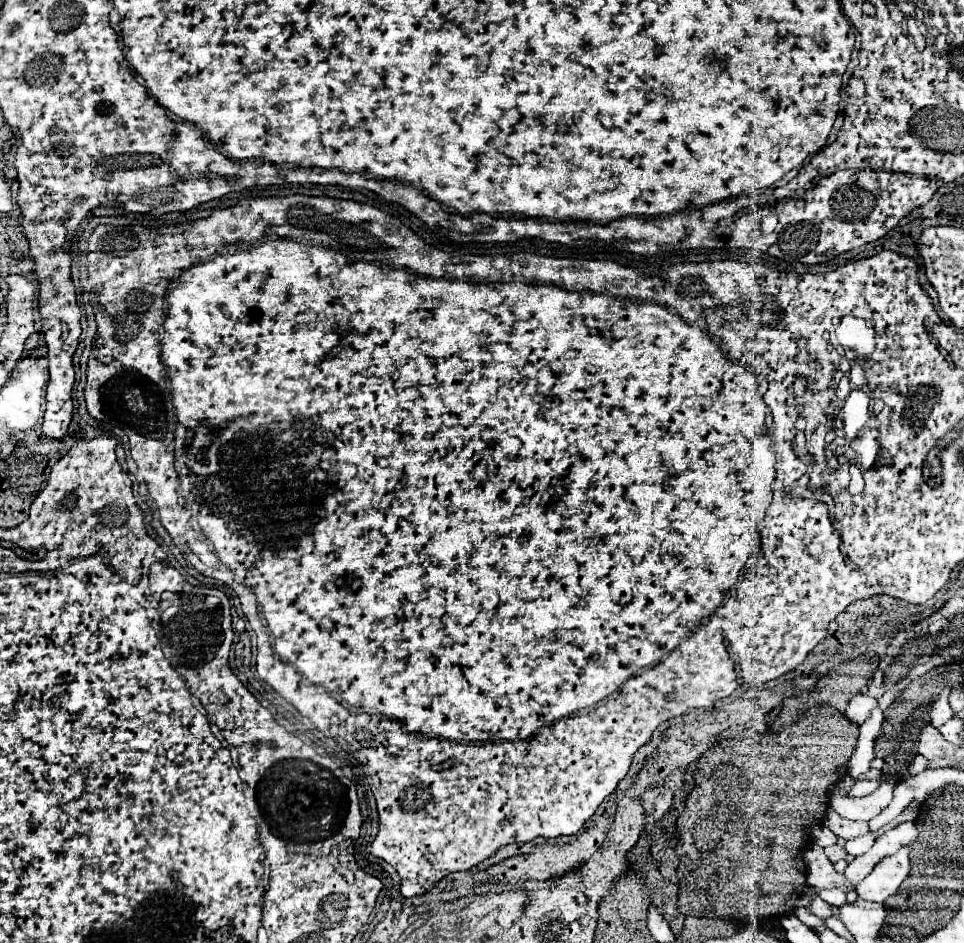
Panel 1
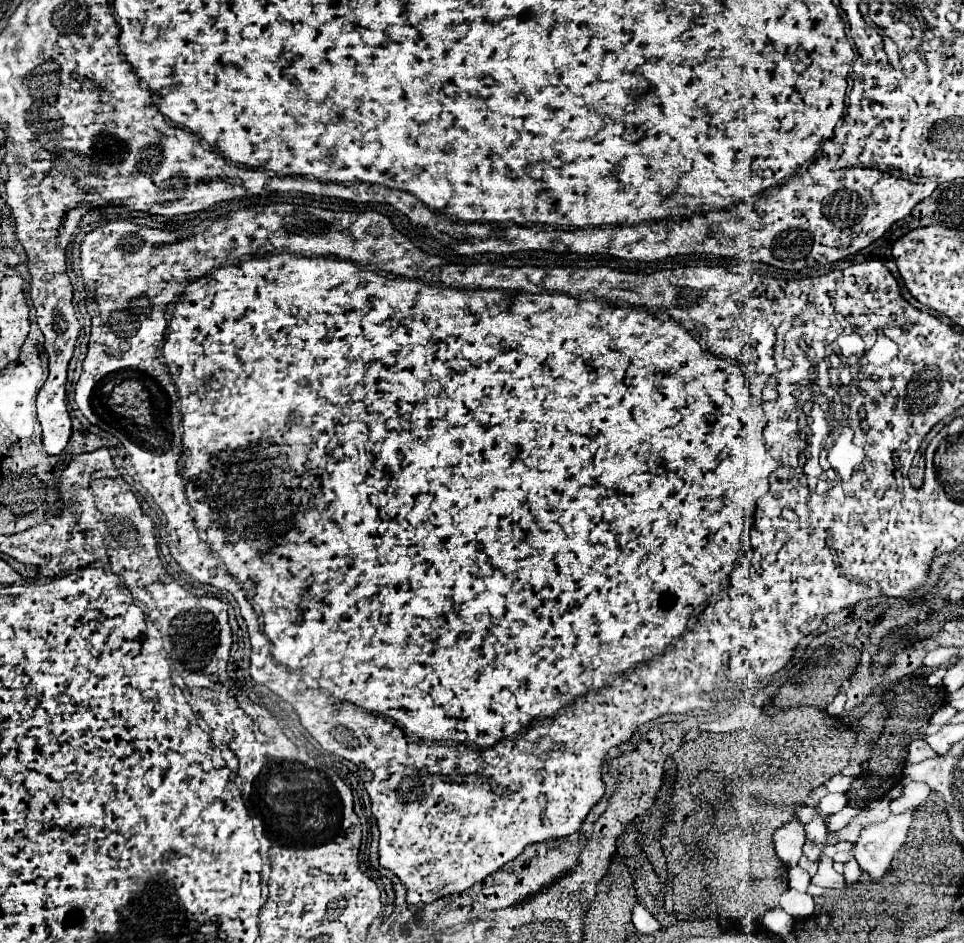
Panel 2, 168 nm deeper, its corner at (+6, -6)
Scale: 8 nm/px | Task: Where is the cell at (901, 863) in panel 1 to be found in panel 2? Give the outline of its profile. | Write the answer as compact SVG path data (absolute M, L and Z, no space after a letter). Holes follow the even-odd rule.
M907 810L899 816L891 814L885 822L863 828L859 840L853 844L855 860L863 872L871 878L881 878L889 870L893 856L905 844L911 820L913 810Z

